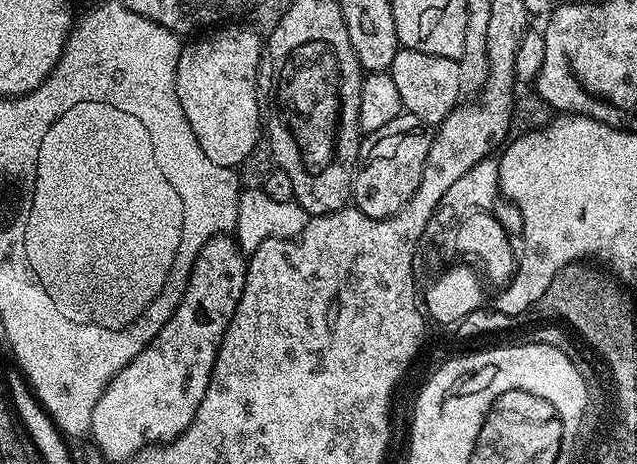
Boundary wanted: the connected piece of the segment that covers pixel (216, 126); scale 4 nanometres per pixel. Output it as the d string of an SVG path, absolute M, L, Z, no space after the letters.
M223 25L212 35L203 35L200 39L195 39L190 44L184 46L181 57L177 61L177 101L181 101L181 109L185 109L185 117L189 121L189 125L193 129L193 137L197 137L197 145L201 145L201 149L205 152L205 157L209 157L209 161L213 161L213 165L221 165L222 167L238 168L243 164L245 159L249 157L256 147L261 143L261 95L255 92L255 82L259 79L259 55L261 59L261 36L254 26L247 27L231 27L235 25Z

